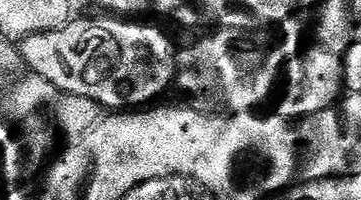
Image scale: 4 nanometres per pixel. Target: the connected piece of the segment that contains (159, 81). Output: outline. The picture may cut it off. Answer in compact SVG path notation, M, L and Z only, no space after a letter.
M103 17L107 19L79 19L72 18L70 23L66 23L61 29L53 29L49 33L33 33L33 37L25 37L18 40L17 55L28 68L30 74L41 77L45 81L49 81L49 85L53 85L56 92L64 95L76 95L77 97L85 97L89 101L99 104L100 108L110 109L115 113L123 113L128 109L143 109L148 105L154 104L163 94L166 93L177 79L177 47L171 44L171 39L159 27L150 27L147 23L139 23L143 21L128 21L123 17Z

